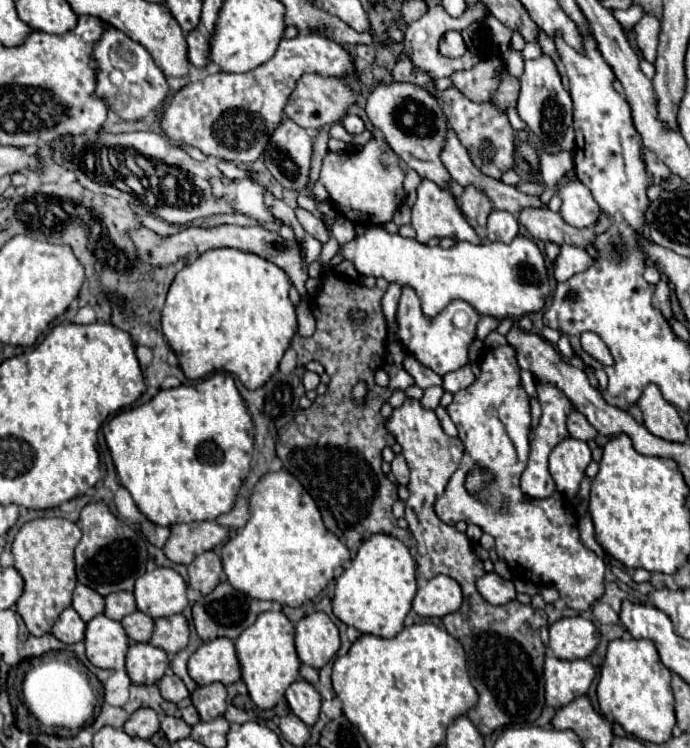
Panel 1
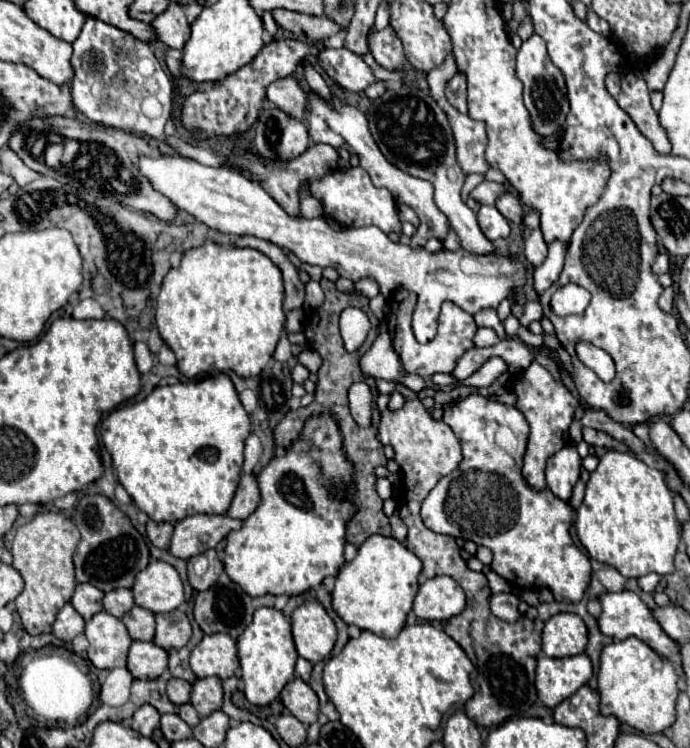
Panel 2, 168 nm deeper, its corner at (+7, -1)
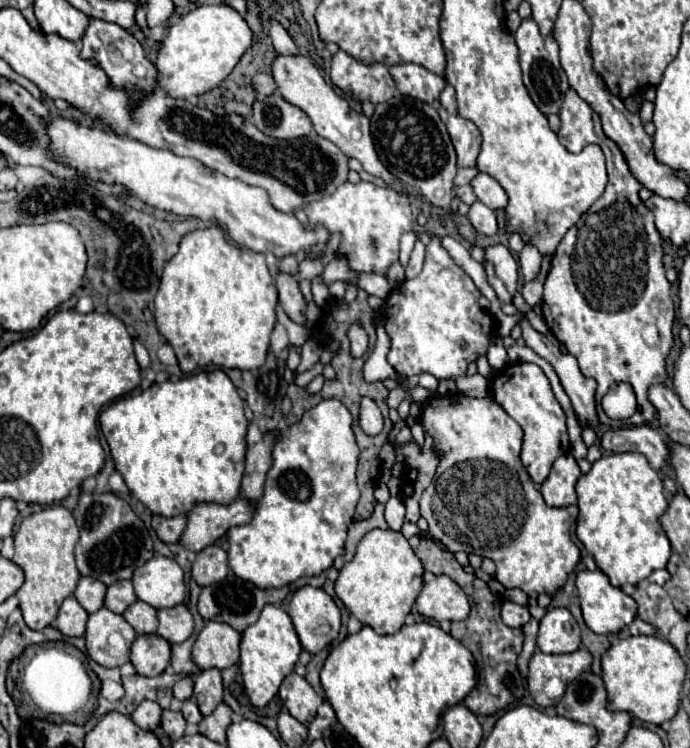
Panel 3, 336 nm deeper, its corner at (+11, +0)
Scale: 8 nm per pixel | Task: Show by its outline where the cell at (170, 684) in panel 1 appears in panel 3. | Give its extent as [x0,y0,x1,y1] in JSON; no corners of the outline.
[173,676,193,700]

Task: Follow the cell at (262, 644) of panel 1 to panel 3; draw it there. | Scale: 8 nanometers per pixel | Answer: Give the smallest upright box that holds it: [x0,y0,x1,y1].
[239,604,301,708]

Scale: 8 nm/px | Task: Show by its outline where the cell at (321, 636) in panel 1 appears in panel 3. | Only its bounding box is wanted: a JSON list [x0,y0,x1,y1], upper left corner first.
[289,588,341,654]

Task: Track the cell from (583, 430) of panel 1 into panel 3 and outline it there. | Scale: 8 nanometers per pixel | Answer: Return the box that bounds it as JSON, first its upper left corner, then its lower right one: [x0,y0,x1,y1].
[601,426,667,474]

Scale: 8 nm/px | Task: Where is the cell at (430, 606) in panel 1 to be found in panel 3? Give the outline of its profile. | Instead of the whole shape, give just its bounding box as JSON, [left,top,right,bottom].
[415,576,469,622]

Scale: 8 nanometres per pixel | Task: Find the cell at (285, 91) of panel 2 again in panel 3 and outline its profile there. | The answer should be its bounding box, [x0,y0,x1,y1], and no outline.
[253,74,277,96]

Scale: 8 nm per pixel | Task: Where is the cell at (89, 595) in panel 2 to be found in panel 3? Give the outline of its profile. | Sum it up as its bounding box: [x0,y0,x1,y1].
[73,576,107,614]

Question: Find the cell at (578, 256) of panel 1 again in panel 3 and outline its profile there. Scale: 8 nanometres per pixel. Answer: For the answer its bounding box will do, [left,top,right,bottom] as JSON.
[523,254,551,306]

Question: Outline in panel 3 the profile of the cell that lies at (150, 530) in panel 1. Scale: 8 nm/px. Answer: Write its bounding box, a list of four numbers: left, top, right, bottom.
[151,514,187,544]

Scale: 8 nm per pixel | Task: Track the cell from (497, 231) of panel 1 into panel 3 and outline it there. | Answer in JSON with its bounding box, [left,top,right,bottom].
[469,202,497,236]

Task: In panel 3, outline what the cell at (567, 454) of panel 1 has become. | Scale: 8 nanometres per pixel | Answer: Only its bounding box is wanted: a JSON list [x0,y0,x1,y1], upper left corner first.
[541,454,581,506]

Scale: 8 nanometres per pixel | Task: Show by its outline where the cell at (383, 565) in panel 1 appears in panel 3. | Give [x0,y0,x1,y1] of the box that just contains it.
[335,530,423,634]

